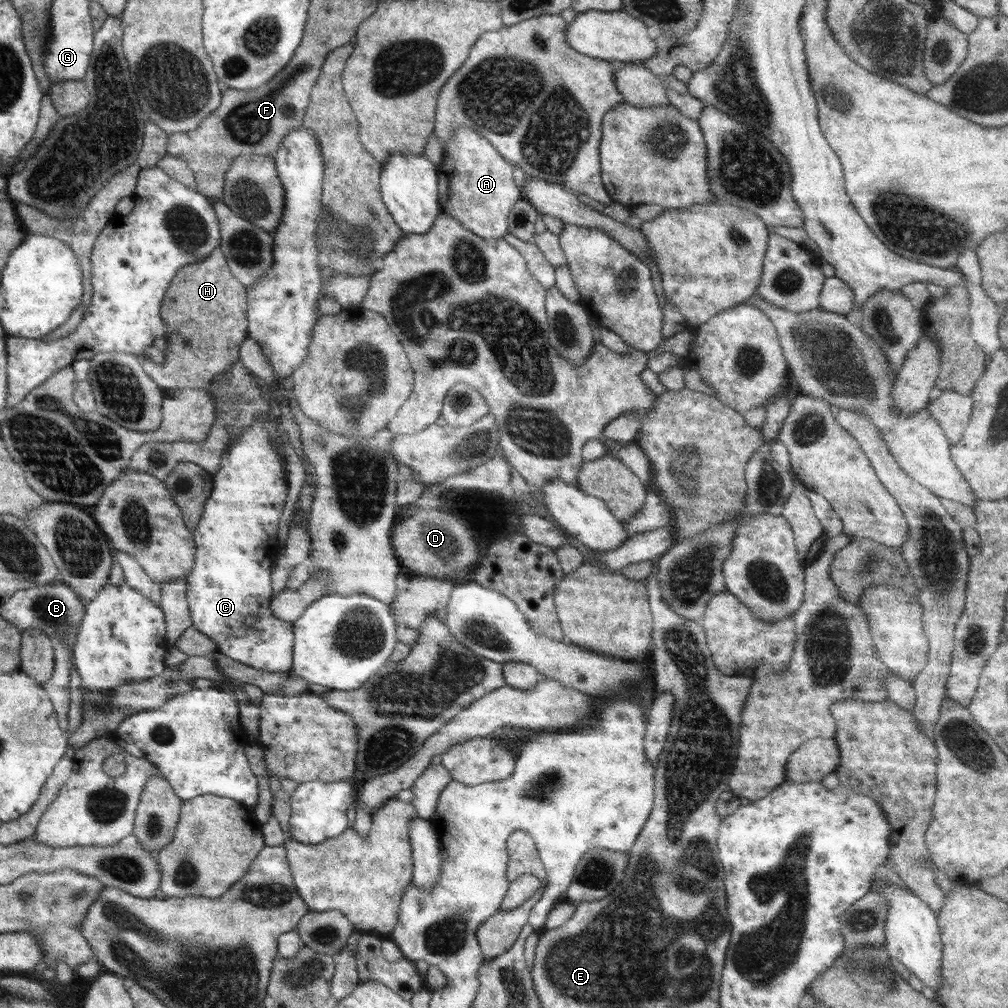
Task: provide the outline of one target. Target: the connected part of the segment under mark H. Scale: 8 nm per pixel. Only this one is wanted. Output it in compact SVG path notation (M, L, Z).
M221 247L198 263L179 268L161 306L167 326L166 361L158 364L145 358L142 369L162 390L206 389L212 379L223 386L225 378L221 372L239 360L240 345L249 336L246 309L245 288L232 274Z

